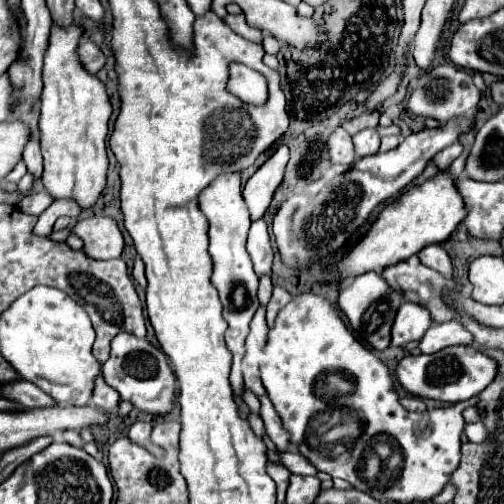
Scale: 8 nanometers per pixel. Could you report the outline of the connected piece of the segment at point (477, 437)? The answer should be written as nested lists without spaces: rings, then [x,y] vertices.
[[[469,422],[465,426],[465,434],[467,434],[467,440],[469,442],[483,442],[487,432],[485,432],[485,426],[481,422]]]

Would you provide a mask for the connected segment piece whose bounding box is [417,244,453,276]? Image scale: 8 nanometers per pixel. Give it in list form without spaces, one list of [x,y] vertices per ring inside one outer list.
[[[439,244],[427,246],[427,248],[423,248],[417,256],[419,256],[419,260],[421,260],[425,266],[429,266],[429,268],[433,268],[433,270],[437,270],[437,272],[439,272],[439,266],[441,266],[441,268],[447,266],[447,268],[449,268],[449,276],[451,276],[451,272],[453,272],[451,256],[447,254],[447,250],[445,250],[443,246],[439,246]]]

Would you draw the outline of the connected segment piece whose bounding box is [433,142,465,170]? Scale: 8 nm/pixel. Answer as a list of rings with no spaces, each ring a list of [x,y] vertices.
[[[455,142],[455,144],[451,144],[449,148],[445,148],[445,150],[441,150],[435,158],[433,158],[433,162],[437,162],[437,166],[439,166],[439,170],[445,170],[457,156],[461,156],[461,152],[465,150],[465,146],[461,144],[461,142]]]

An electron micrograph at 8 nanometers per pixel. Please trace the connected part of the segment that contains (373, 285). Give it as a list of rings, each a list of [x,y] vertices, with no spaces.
[[[367,272],[361,274],[357,278],[353,278],[341,292],[337,298],[337,308],[347,316],[349,324],[353,326],[355,332],[363,334],[363,338],[371,344],[373,350],[385,350],[389,346],[389,332],[391,332],[391,324],[395,318],[395,312],[399,308],[399,304],[403,302],[403,296],[399,292],[393,292],[387,282],[375,274],[375,272]]]

